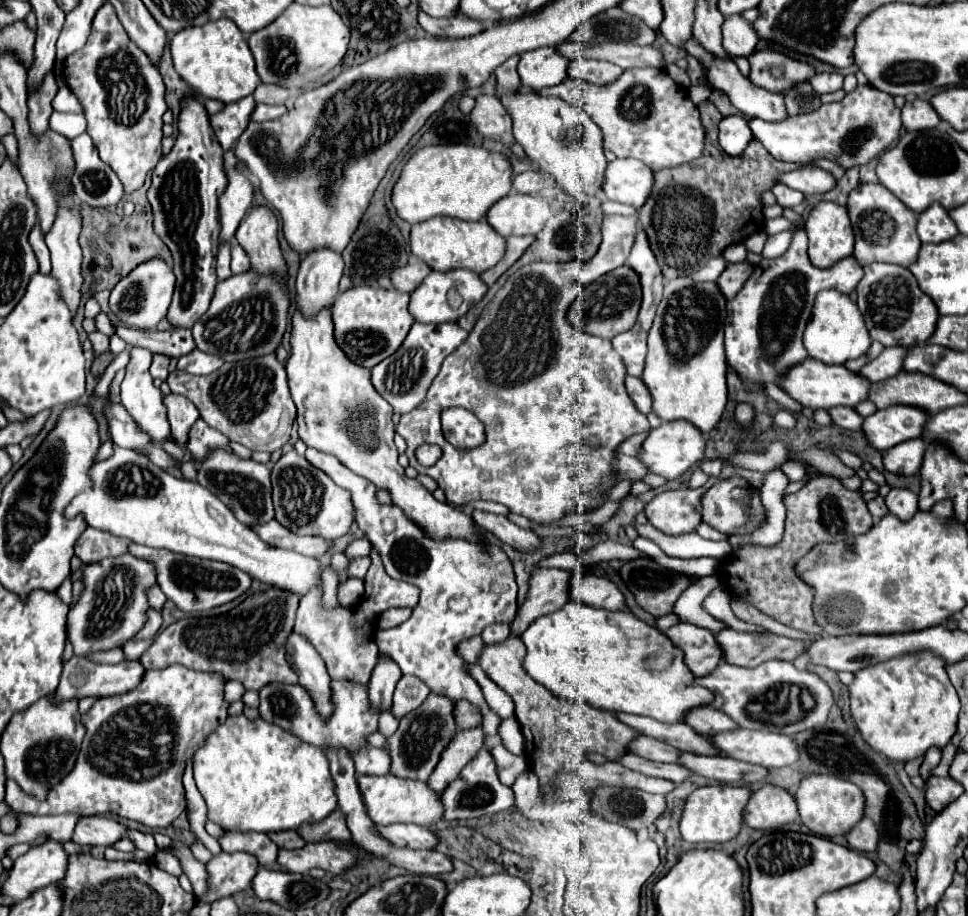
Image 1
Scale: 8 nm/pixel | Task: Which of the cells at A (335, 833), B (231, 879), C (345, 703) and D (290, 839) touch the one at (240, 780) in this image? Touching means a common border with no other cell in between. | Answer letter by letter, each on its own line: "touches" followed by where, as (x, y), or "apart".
A: touches (317, 821)
B: apart
C: touches (293, 733)
D: touches (282, 830)

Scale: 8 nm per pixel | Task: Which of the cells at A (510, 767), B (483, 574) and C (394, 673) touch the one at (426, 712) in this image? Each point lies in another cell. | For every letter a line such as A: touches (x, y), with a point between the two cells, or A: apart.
A: apart
B: touches (444, 694)
C: apart

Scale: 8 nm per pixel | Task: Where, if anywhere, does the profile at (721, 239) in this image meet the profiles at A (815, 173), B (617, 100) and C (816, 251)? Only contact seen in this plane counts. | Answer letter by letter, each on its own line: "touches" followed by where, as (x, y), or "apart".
A: touches (787, 172)
B: touches (702, 145)
C: apart

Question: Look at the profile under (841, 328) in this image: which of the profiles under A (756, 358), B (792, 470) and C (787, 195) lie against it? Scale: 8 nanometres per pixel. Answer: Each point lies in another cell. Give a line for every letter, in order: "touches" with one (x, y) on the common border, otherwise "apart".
A: touches (810, 315)
B: apart
C: apart

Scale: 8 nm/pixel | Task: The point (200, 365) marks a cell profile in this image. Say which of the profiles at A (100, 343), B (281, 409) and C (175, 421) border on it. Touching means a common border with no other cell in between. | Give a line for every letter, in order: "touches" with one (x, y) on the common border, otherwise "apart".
A: apart
B: touches (197, 374)
C: apart

